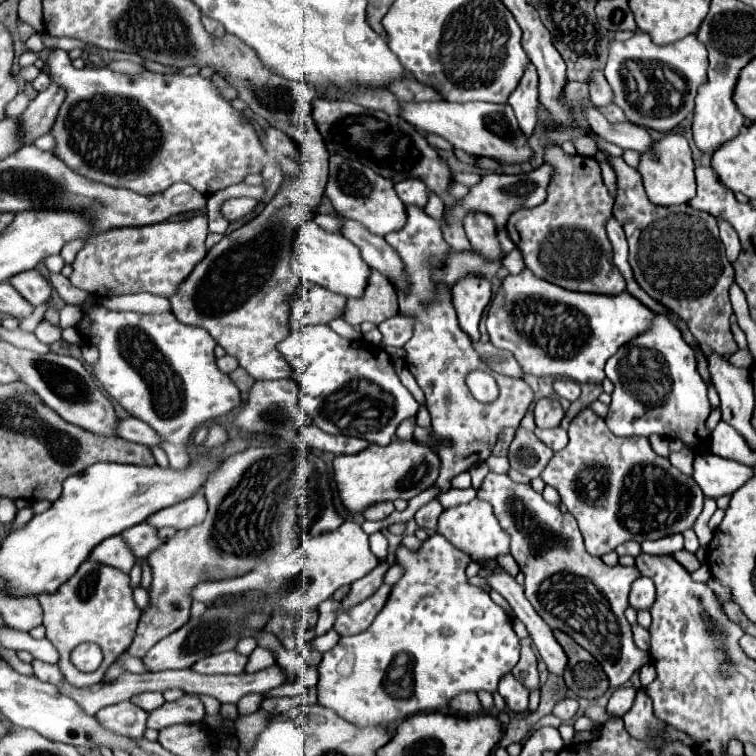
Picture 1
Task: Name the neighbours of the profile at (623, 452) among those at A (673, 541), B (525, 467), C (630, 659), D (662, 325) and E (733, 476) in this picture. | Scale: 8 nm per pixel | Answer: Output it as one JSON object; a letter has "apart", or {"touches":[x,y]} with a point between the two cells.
{"A":{"touches":[660,537]},"B":{"touches":[546,464]},"C":{"touches":[582,535]},"D":{"touches":[621,435]},"E":{"touches":[699,486]}}

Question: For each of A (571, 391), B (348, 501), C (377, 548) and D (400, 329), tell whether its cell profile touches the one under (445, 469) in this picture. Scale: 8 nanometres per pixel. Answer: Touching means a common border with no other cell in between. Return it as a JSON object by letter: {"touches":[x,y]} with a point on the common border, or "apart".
{"A":"apart","B":{"touches":[436,455]},"C":"apart","D":{"touches":[412,328]}}

